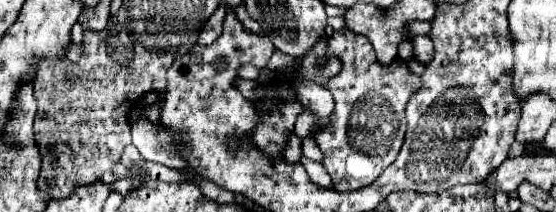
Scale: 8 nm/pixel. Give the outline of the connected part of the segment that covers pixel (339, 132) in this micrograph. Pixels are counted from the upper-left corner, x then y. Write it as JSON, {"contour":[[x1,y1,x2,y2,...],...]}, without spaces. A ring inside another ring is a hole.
{"contour":[[346,27,332,33,328,39,328,53,338,55,344,67,340,75,326,83,334,95,336,107,332,123,322,127,316,135,316,143,324,153,322,165,332,177,334,189,354,191,376,181,396,159,406,133,406,103,418,89,420,79,402,61,380,65,370,41,358,33,350,33]]}

